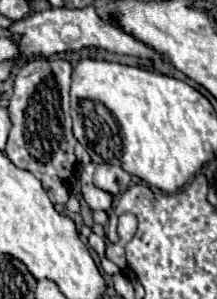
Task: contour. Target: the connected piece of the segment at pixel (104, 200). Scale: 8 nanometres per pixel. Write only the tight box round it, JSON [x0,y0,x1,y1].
[80,163,112,211]

